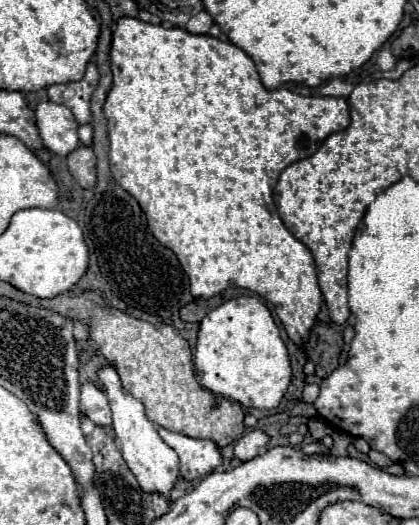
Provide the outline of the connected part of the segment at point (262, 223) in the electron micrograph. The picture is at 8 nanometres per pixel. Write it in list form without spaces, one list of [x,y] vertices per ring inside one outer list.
[[[119,19],[117,21],[117,29],[113,33],[113,43],[111,43],[111,71],[113,71],[113,87],[107,95],[107,101],[103,105],[105,117],[107,117],[107,127],[109,127],[109,141],[111,141],[111,149],[109,149],[109,161],[111,161],[111,175],[115,177],[115,181],[129,191],[141,205],[145,217],[147,217],[147,225],[149,231],[155,233],[155,239],[171,249],[183,271],[189,275],[191,281],[191,295],[199,297],[199,299],[209,299],[217,293],[221,293],[223,289],[227,289],[227,281],[249,289],[257,295],[261,295],[265,301],[277,305],[277,317],[281,319],[281,323],[285,325],[285,331],[289,335],[289,339],[295,345],[305,345],[309,341],[309,333],[315,325],[317,313],[321,309],[323,303],[323,295],[317,283],[317,271],[315,271],[315,259],[311,255],[311,251],[293,237],[293,233],[283,225],[277,207],[273,203],[273,187],[281,175],[281,171],[299,161],[301,157],[311,157],[321,143],[339,131],[345,131],[350,124],[349,107],[347,101],[335,99],[335,97],[303,97],[297,95],[286,88],[267,89],[261,79],[259,73],[255,69],[255,63],[251,61],[251,57],[239,49],[237,45],[229,43],[229,41],[221,41],[215,39],[211,35],[193,35],[187,33],[179,27],[171,27],[165,29],[161,25],[151,25],[139,19]]]

